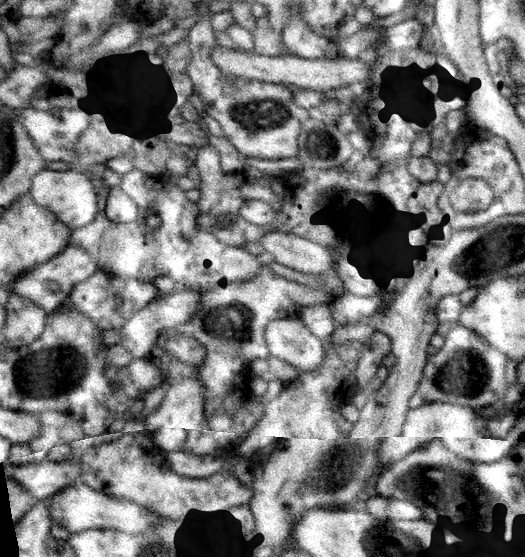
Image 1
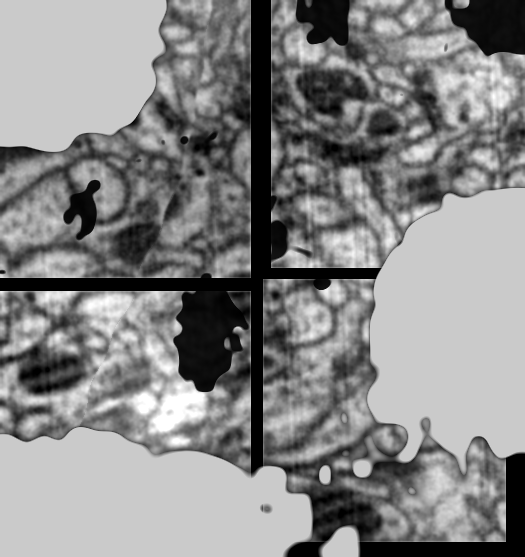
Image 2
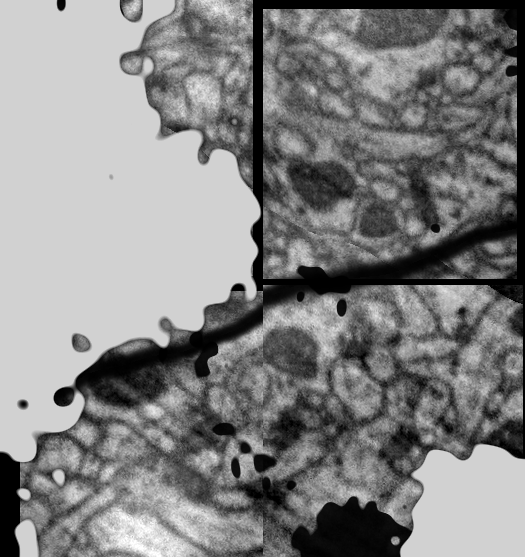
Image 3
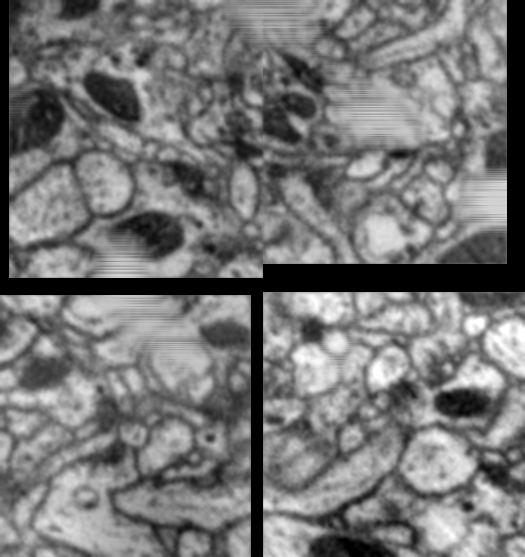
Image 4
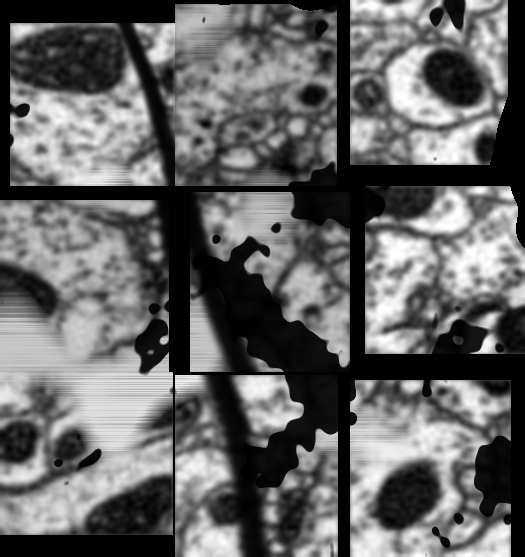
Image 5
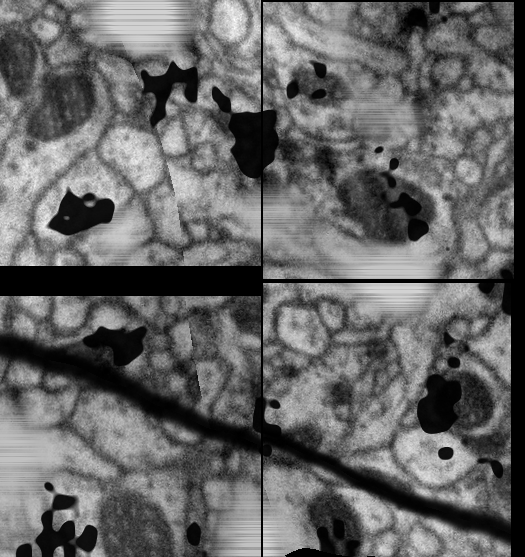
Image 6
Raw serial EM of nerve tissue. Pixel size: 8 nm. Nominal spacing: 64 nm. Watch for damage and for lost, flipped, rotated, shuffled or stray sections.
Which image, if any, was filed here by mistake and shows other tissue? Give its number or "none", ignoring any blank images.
5

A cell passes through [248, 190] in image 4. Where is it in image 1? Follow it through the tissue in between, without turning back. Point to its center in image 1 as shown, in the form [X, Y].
[208, 163]

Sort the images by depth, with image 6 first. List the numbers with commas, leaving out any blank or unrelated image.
6, 1, 3, 2, 4

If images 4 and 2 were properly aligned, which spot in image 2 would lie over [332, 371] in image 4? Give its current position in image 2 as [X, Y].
[327, 323]

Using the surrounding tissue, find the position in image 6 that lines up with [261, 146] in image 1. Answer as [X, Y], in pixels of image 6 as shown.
[317, 123]

